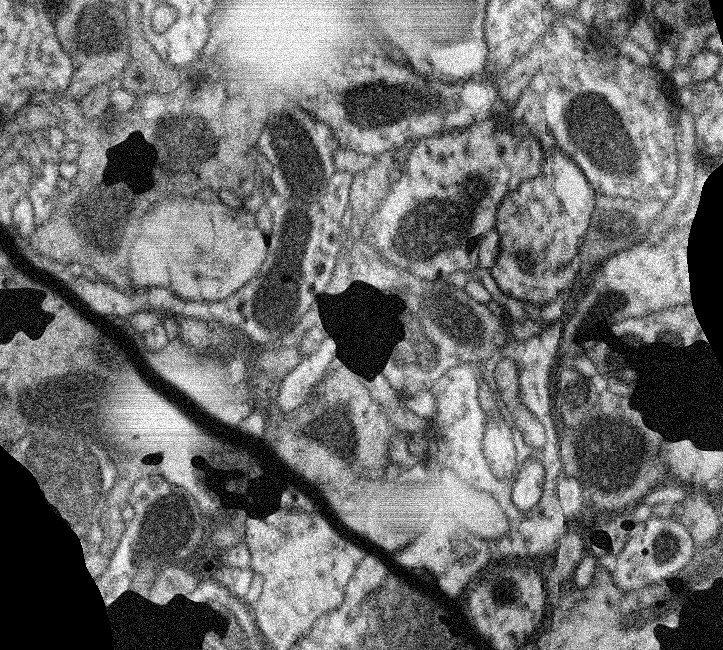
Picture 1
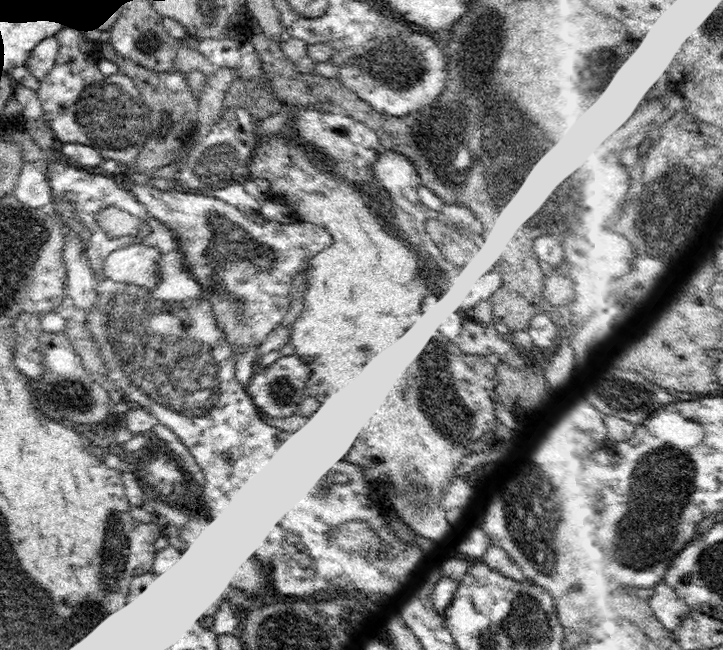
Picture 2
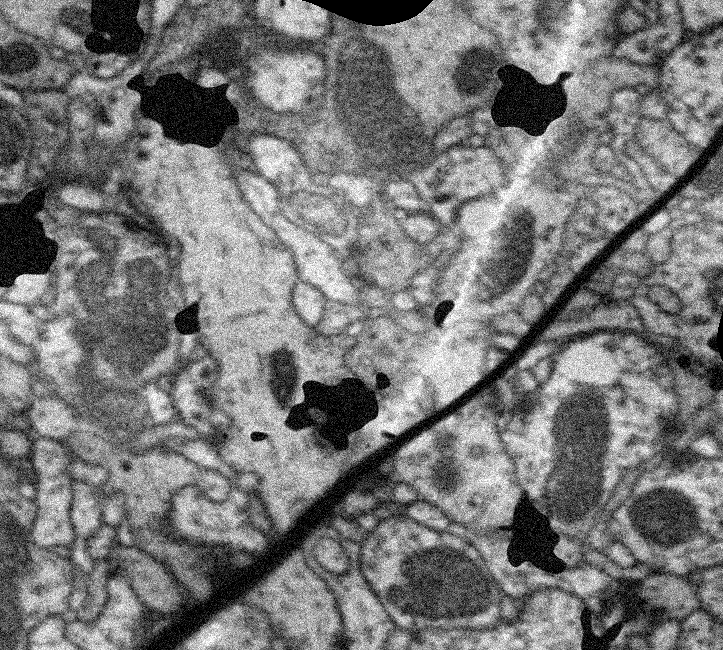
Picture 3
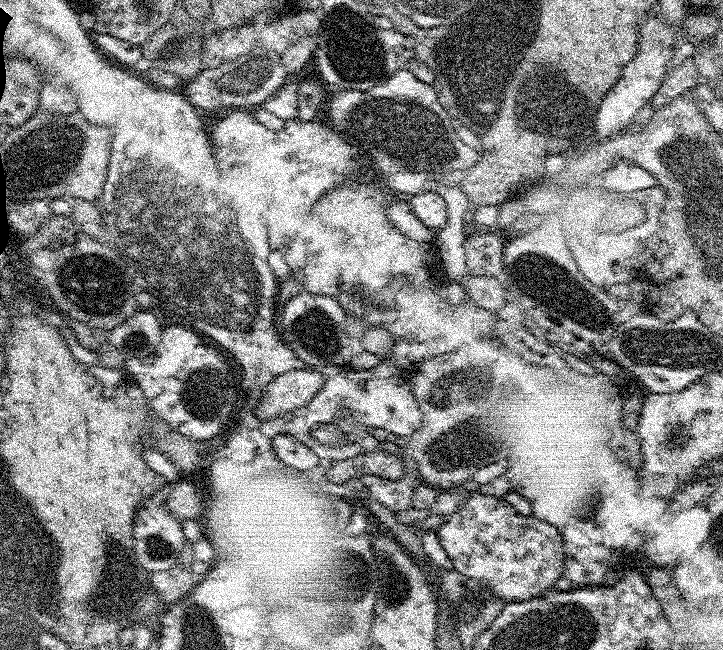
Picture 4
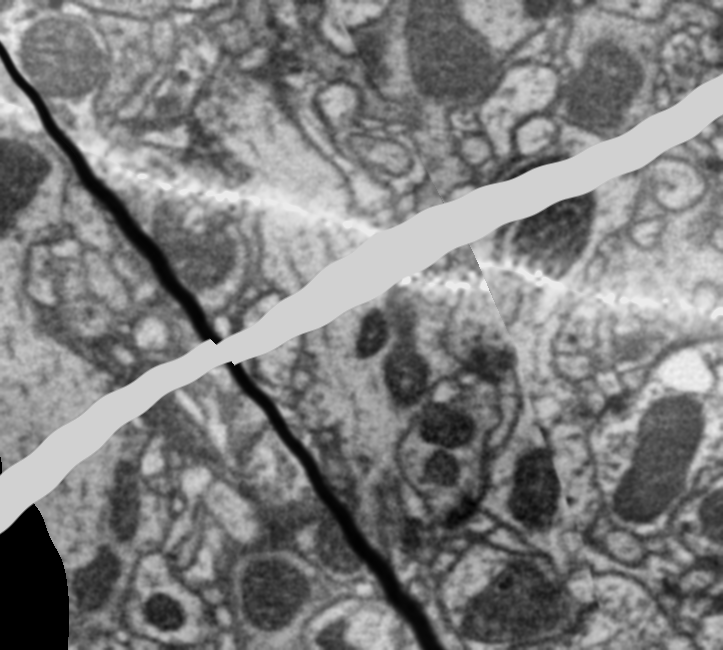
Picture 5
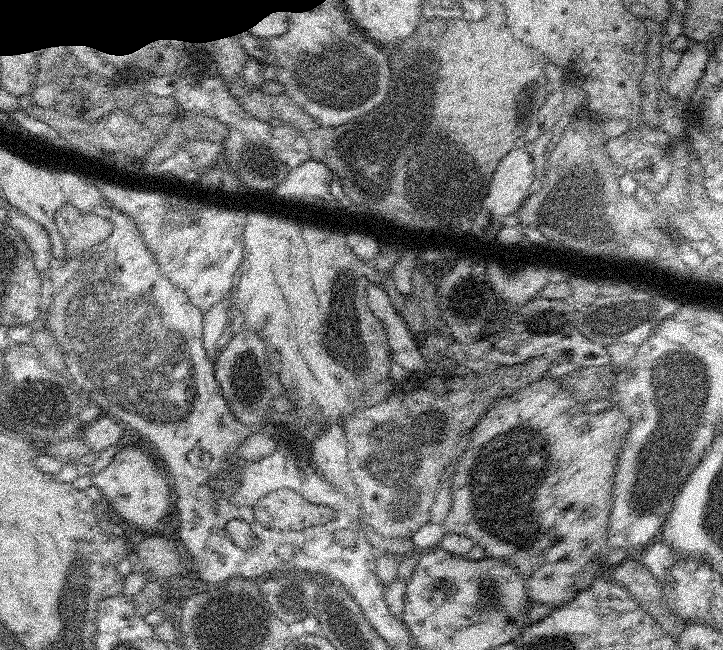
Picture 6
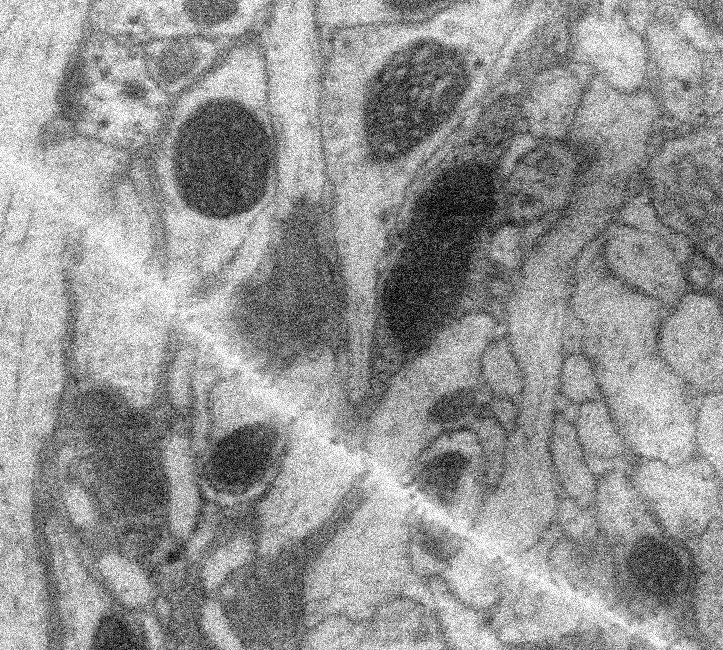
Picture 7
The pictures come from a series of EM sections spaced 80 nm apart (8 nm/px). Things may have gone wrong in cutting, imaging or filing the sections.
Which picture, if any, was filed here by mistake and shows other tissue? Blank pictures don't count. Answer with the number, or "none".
7

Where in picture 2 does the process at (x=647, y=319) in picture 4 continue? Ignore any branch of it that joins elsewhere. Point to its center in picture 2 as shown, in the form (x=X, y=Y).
(x=627, y=396)

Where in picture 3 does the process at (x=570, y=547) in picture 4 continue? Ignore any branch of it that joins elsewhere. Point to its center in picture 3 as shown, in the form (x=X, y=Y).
(x=448, y=443)

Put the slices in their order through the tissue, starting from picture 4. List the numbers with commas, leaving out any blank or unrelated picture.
4, 1, 6, 2, 5, 3

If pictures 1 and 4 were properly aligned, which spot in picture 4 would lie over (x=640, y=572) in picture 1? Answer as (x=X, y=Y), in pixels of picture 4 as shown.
(x=142, y=517)

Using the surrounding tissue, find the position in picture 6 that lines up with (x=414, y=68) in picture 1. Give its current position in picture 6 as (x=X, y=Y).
(x=708, y=436)

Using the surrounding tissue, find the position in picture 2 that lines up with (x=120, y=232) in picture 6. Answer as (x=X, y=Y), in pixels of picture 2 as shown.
(x=164, y=239)

